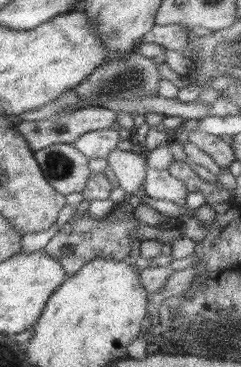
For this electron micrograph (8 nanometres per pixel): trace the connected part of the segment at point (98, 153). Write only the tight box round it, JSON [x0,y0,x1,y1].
[73,128,120,160]

